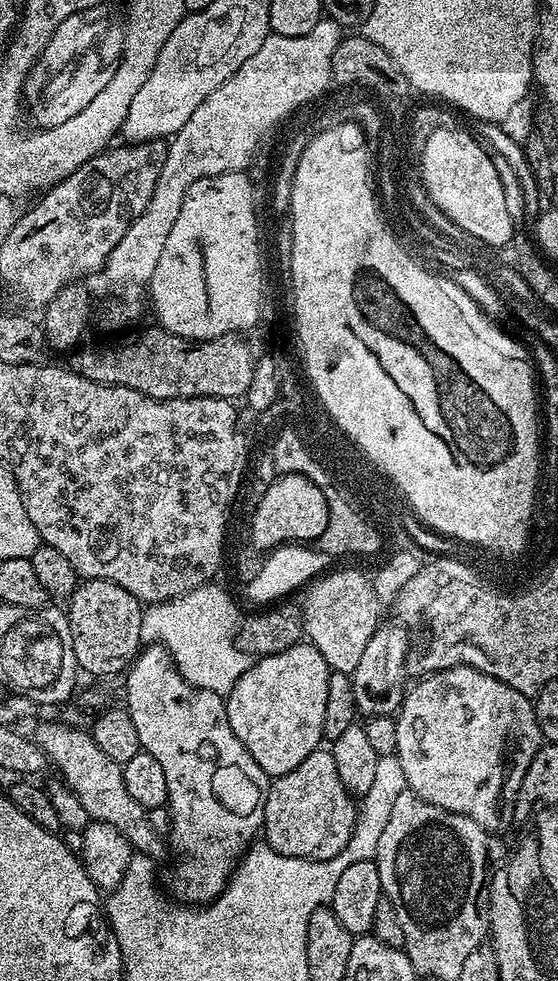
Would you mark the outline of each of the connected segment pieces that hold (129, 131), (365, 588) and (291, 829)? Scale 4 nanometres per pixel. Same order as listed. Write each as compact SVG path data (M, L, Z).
M212 4L201 12L187 13L178 26L174 26L174 34L166 38L166 46L162 46L162 54L158 54L154 70L150 70L146 82L142 82L138 94L130 98L124 125L119 130L119 135L125 136L128 144L175 136L182 126L186 126L190 114L194 114L194 110L198 110L198 106L202 106L202 102L206 102L206 98L214 94L214 90L218 90L226 78L233 76L238 66L242 66L242 62L246 62L246 58L250 58L258 46L262 46L264 40L260 36L260 28L256 28L256 16L252 16L252 24L248 24L248 12L244 12L244 16L236 16L236 20L232 20L232 16L224 16L224 24L220 24L220 20L216 20L216 24L208 24L208 20L212 20Z
M352 568L334 571L325 571L303 589L304 601L298 604L298 611L304 622L304 636L326 658L329 669L350 674L366 651L366 642L382 623L382 602L367 575Z
M327 747L316 748L290 774L275 777L264 797L263 839L274 851L299 860L329 860L343 850L356 829L357 801L342 786Z

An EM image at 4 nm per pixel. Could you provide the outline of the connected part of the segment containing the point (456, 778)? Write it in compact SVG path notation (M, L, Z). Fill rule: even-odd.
M447 668L425 675L405 691L396 725L398 746L394 754L402 762L408 788L418 798L442 806L442 810L474 818L478 826L493 834L514 824L516 795L520 793L522 778L542 747L536 710L529 697L473 668Z

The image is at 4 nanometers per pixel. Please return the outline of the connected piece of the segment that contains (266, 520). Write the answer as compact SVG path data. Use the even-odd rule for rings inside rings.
M301 472L277 475L276 481L265 490L252 516L250 544L261 550L273 550L293 542L314 542L326 530L328 507L322 490Z

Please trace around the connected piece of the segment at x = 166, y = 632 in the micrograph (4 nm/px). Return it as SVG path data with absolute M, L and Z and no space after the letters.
M209 582L173 600L147 605L144 608L144 627L147 639L167 650L172 664L186 682L227 697L238 678L246 674L250 657L236 645L242 612L236 609L231 594L218 585Z

